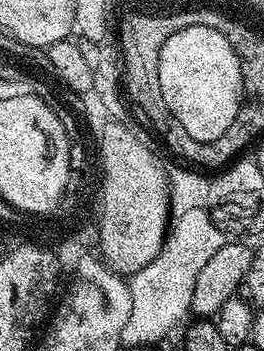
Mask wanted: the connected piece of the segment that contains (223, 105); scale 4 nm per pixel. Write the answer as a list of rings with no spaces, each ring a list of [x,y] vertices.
[[[202,22],[189,28],[178,29],[171,37],[166,37],[166,45],[158,53],[158,85],[160,86],[160,102],[170,109],[173,119],[194,137],[194,141],[204,144],[213,143],[222,137],[234,125],[234,117],[238,117],[238,109],[244,101],[245,68],[236,55],[236,50],[222,37],[218,29],[207,28]]]

